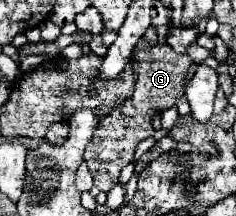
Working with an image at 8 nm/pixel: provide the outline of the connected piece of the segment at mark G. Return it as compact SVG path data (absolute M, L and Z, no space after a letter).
M139 41L137 61L133 65L137 71L135 95L127 99L125 105L115 107L111 115L101 119L101 125L95 129L93 139L89 141L83 155L83 161L93 175L95 187L103 193L109 193L119 183L119 173L127 163L133 161L137 145L155 133L151 115L175 105L177 97L183 93L183 79L191 67L191 59L187 55L177 55L169 45L155 45L149 49L143 41Z

